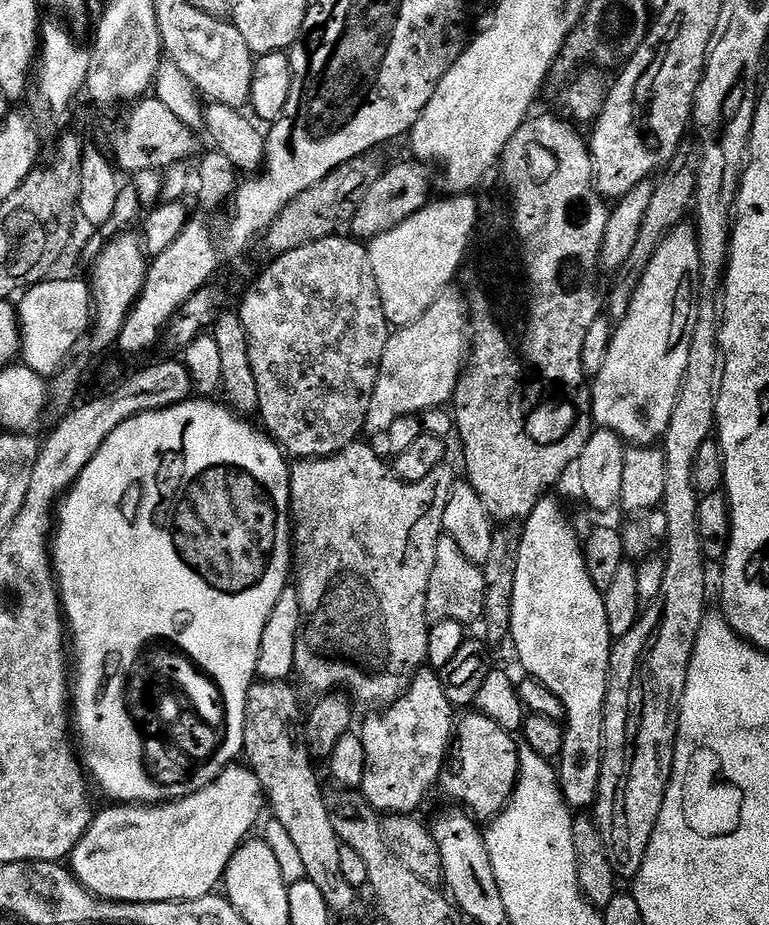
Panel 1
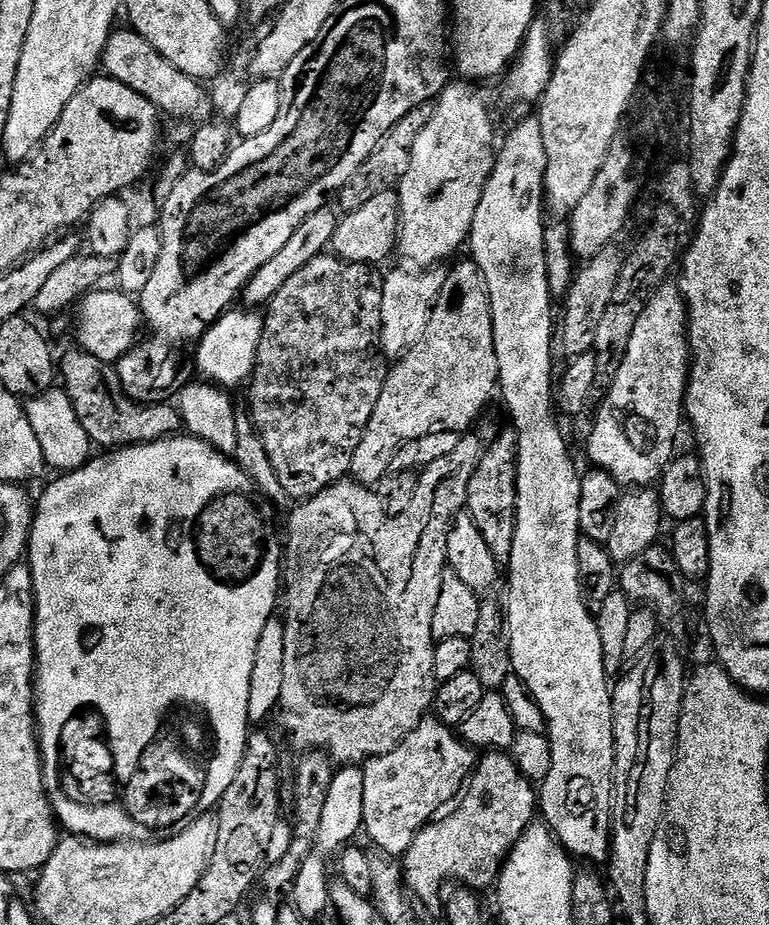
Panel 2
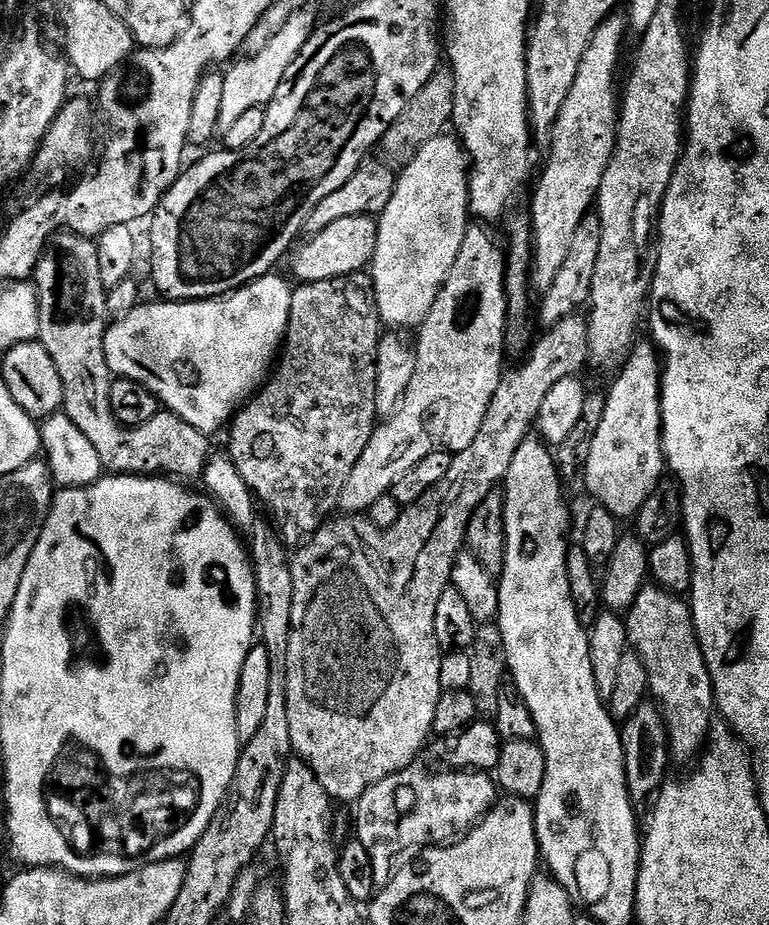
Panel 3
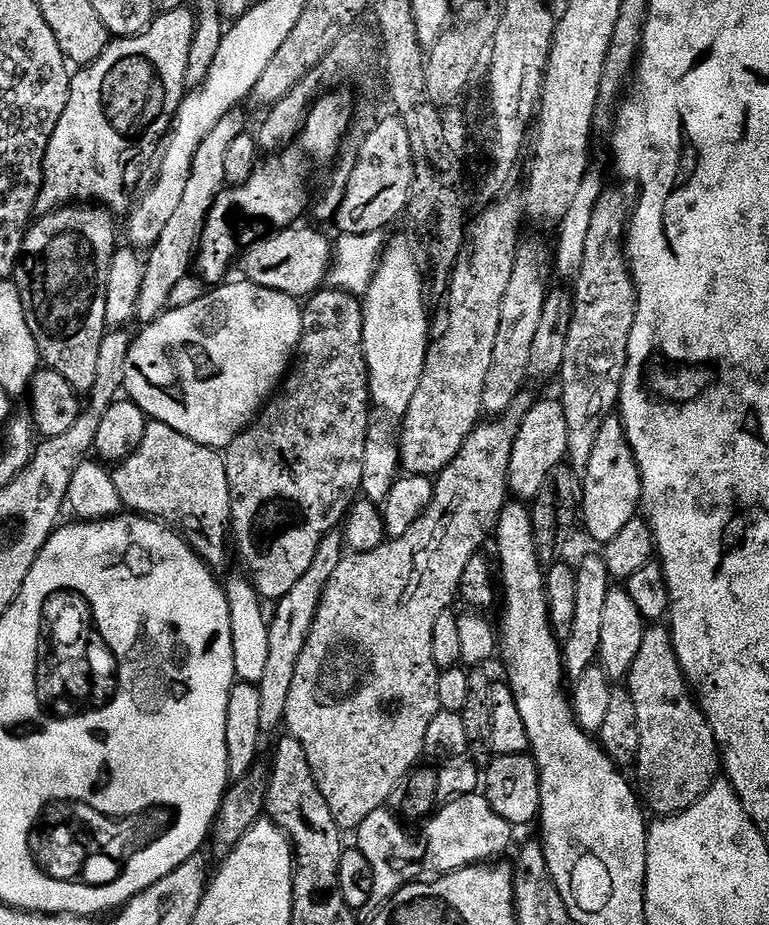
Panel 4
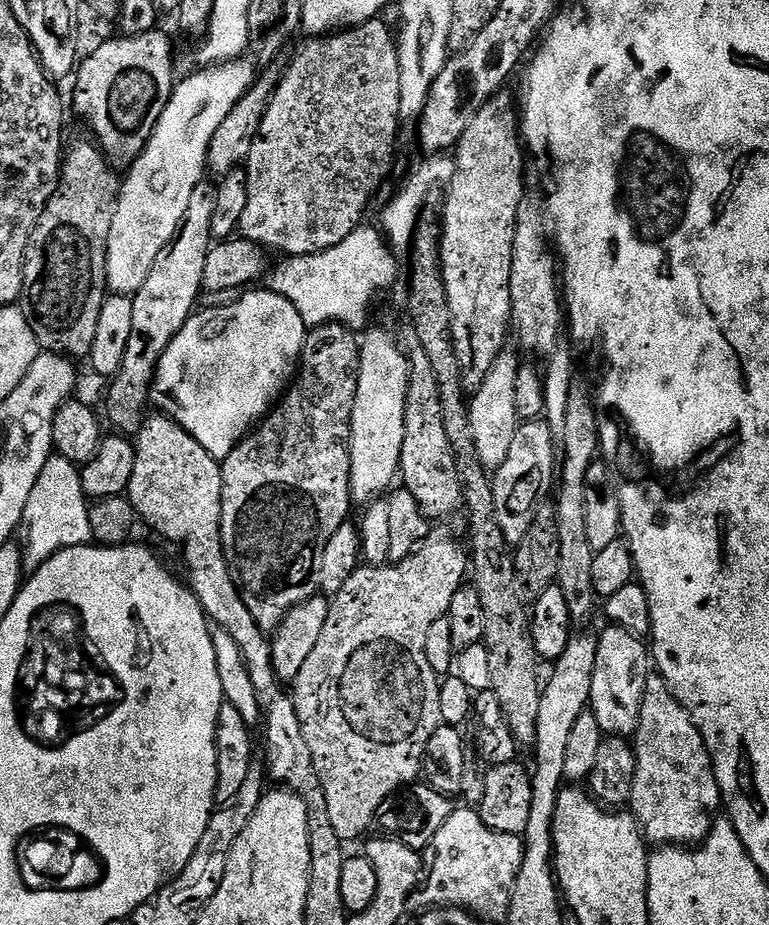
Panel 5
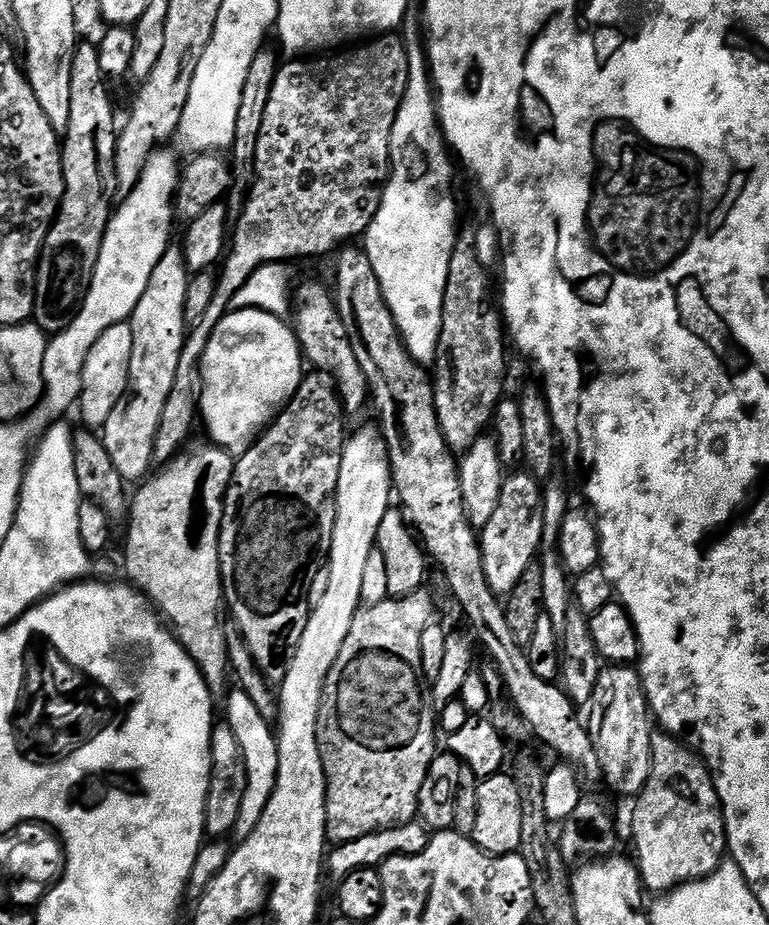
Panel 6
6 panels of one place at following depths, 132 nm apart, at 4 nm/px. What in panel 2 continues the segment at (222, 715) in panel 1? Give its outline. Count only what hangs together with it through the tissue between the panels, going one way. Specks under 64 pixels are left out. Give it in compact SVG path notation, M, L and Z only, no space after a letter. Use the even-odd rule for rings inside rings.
M173 434L162 440L152 440L148 444L132 444L129 448L117 448L105 451L104 456L89 459L80 465L79 468L69 471L67 474L60 474L56 481L41 494L40 500L35 501L34 515L32 518L32 530L28 538L28 550L26 563L32 569L32 585L36 595L36 671L34 673L34 699L36 701L36 726L40 742L40 763L44 770L54 770L54 786L58 792L68 794L68 802L72 804L72 824L67 831L72 834L79 832L100 831L104 838L116 838L120 832L120 824L116 819L124 820L129 816L136 825L132 828L131 839L136 842L154 842L154 826L162 826L169 830L175 829L176 818L186 814L198 800L200 790L204 788L206 799L214 806L219 805L220 799L230 790L230 782L234 782L234 774L238 774L238 768L244 757L250 721L248 719L248 707L250 706L250 674L254 674L254 654L258 650L258 638L262 634L262 626L273 619L276 608L276 595L282 592L282 540L276 537L275 518L277 509L273 503L259 491L251 477L247 475L237 464L235 459L229 458L225 453L220 452L214 446L210 446L197 436L187 434ZM196 744L208 748L204 756L196 756Z

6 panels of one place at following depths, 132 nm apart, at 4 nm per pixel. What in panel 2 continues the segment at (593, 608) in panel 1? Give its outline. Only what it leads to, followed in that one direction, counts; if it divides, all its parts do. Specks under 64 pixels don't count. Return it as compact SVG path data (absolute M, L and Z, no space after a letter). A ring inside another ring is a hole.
M535 115L528 116L508 137L503 140L499 145L496 153L496 165L494 170L490 174L490 178L486 182L486 186L482 190L482 202L478 202L478 210L474 210L474 222L472 223L472 231L468 234L466 241L467 247L472 247L470 252L470 258L478 266L478 270L484 274L484 281L486 282L486 290L488 291L488 297L490 298L490 314L492 315L492 325L494 326L494 354L498 358L498 378L500 379L498 385L499 395L504 395L504 404L508 407L508 412L512 415L511 427L516 433L516 533L514 534L514 550L512 556L506 562L506 576L508 572L508 596L506 595L506 631L510 638L510 650L512 651L512 671L516 677L522 681L523 684L528 687L530 694L538 702L538 706L542 710L546 722L548 723L548 731L546 733L549 740L552 742L552 749L554 750L554 766L550 770L550 774L545 778L543 784L538 788L538 808L542 813L543 823L547 824L551 828L552 833L560 841L562 847L564 847L569 854L573 857L579 858L581 856L584 862L596 862L592 860L604 860L607 861L610 856L610 849L612 847L612 801L614 799L614 773L616 771L616 739L612 733L612 688L610 687L610 673L606 670L604 665L604 659L602 658L602 638L600 637L600 631L596 625L595 615L588 609L588 603L584 601L584 592L580 589L580 575L578 574L578 542L581 538L580 530L580 515L578 514L578 502L580 501L580 477L582 475L581 469L576 469L576 464L572 461L572 452L568 449L568 444L564 441L564 432L560 429L560 424L556 421L558 417L557 409L554 407L554 376L552 380L552 348L554 352L554 312L552 316L552 303L554 303L554 297L550 290L550 282L548 281L548 271L546 270L546 242L544 241L544 230L546 227L546 219L544 220L544 208L546 212L546 193L544 191L544 179L546 178L546 146L542 142L542 126L539 119Z

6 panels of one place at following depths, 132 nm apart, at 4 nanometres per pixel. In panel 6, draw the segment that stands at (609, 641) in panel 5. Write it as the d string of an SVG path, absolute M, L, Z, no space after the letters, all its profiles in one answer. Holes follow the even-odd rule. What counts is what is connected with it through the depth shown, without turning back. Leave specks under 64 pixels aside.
M632 666L605 667L592 695L590 711L592 713L586 716L586 727L594 754L598 754L603 779L608 779L609 786L620 796L639 796L650 778L654 735L654 720L639 671Z

